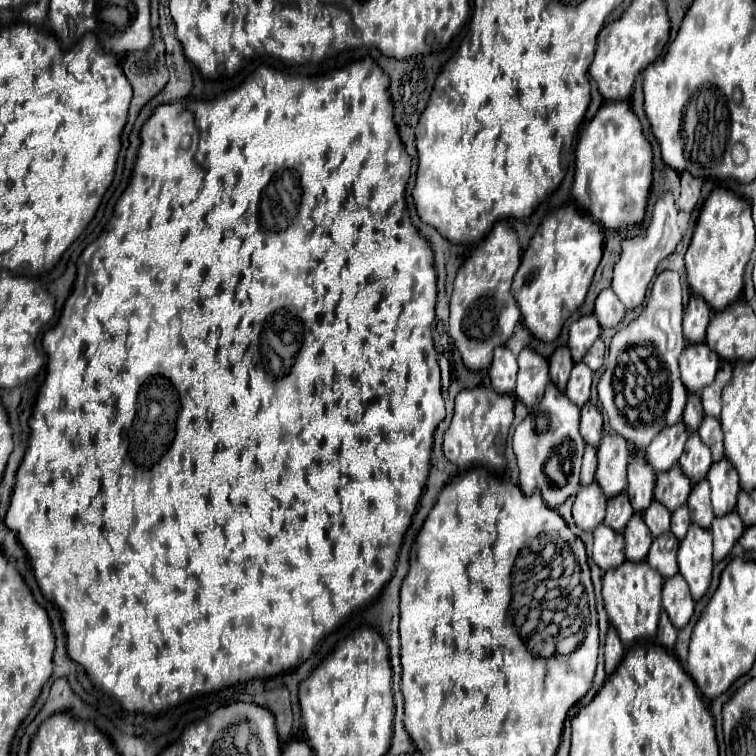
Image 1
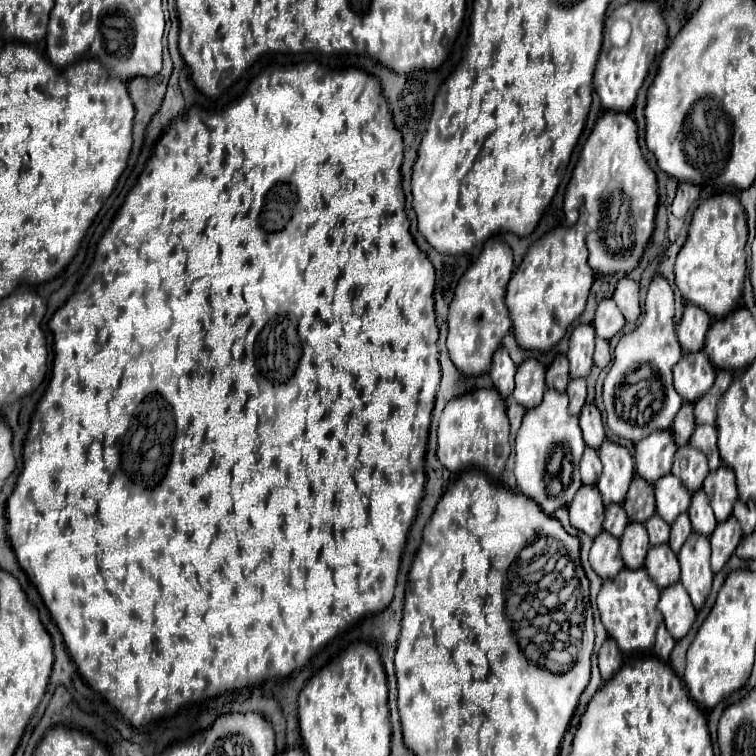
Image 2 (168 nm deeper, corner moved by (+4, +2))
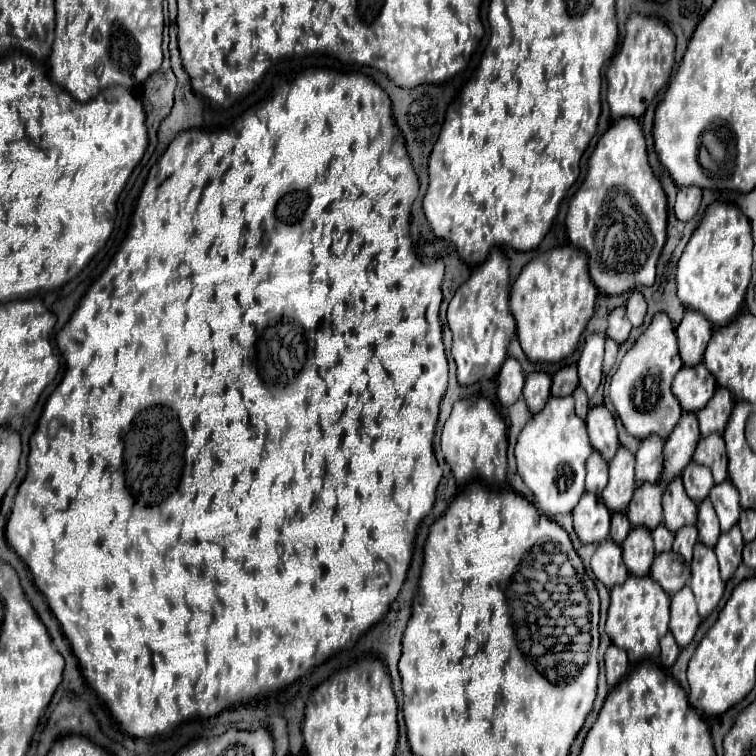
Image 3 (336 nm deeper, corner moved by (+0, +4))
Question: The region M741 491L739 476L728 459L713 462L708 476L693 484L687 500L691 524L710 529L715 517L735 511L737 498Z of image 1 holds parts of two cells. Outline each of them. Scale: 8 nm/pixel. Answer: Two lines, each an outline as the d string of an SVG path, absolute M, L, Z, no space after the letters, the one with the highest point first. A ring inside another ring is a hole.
M721 459L711 465L707 482L711 487L711 502L714 516L723 516L735 511L737 498L741 491L739 476L728 459Z
M706 478L698 484L693 484L686 505L689 509L691 524L710 529L715 516L711 502L711 487Z

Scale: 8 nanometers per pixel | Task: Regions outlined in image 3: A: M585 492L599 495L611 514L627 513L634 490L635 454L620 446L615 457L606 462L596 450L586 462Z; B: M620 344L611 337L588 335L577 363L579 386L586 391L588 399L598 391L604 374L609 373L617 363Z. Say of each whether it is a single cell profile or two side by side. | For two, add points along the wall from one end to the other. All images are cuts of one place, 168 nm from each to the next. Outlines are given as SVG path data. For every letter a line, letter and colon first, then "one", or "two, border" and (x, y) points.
A: two, border (609, 462), (608, 480), (600, 494)
B: two, border (605, 336), (602, 358), (604, 373)

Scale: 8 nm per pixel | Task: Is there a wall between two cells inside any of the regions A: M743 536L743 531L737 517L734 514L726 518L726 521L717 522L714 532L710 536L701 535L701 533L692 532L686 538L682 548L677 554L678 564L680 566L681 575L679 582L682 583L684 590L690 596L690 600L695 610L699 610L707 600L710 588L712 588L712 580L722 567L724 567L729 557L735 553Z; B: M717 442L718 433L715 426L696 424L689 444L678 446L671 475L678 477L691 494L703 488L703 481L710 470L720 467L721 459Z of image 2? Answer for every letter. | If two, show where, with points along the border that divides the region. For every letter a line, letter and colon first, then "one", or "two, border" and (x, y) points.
A: two, border (709, 536), (710, 567), (714, 574)
B: two, border (688, 444), (697, 448), (705, 456), (707, 464), (711, 469)

